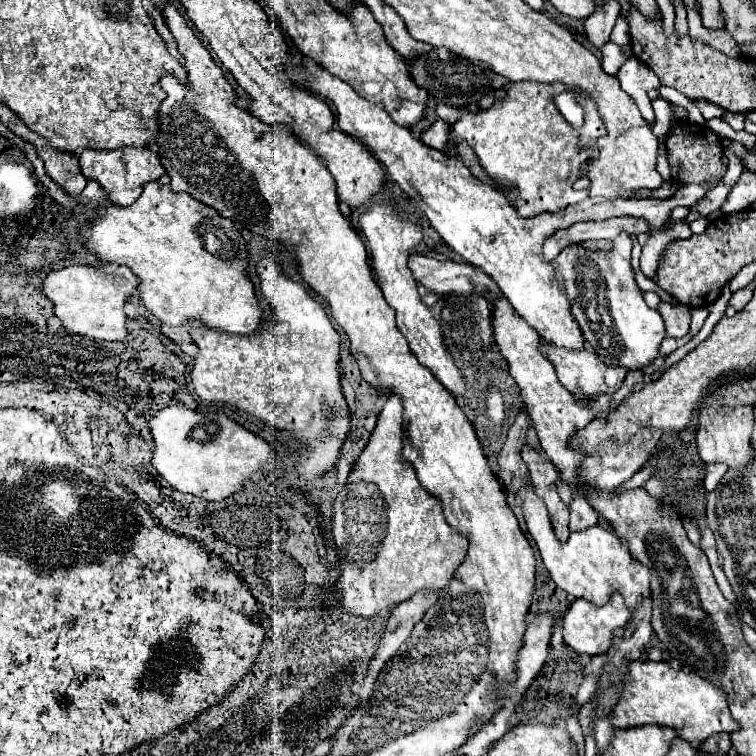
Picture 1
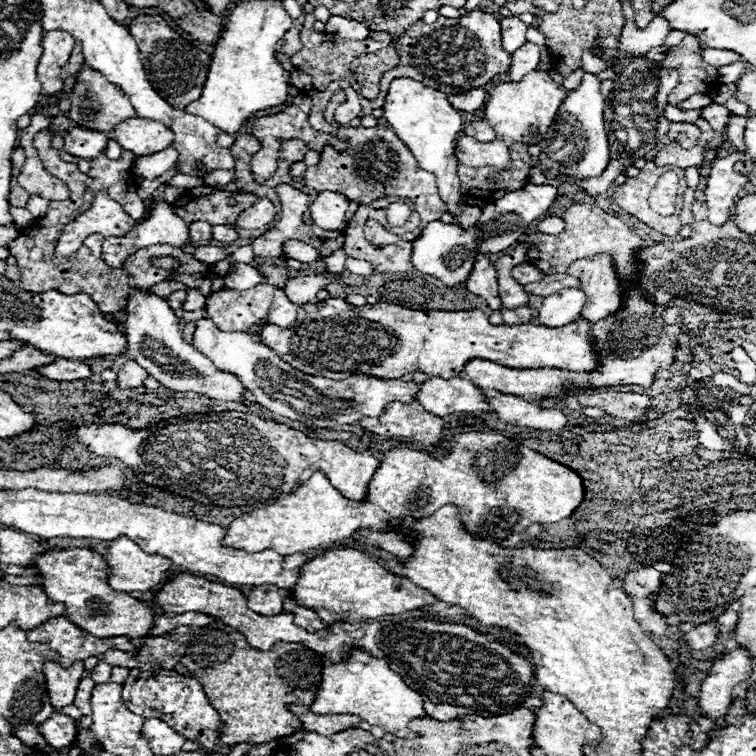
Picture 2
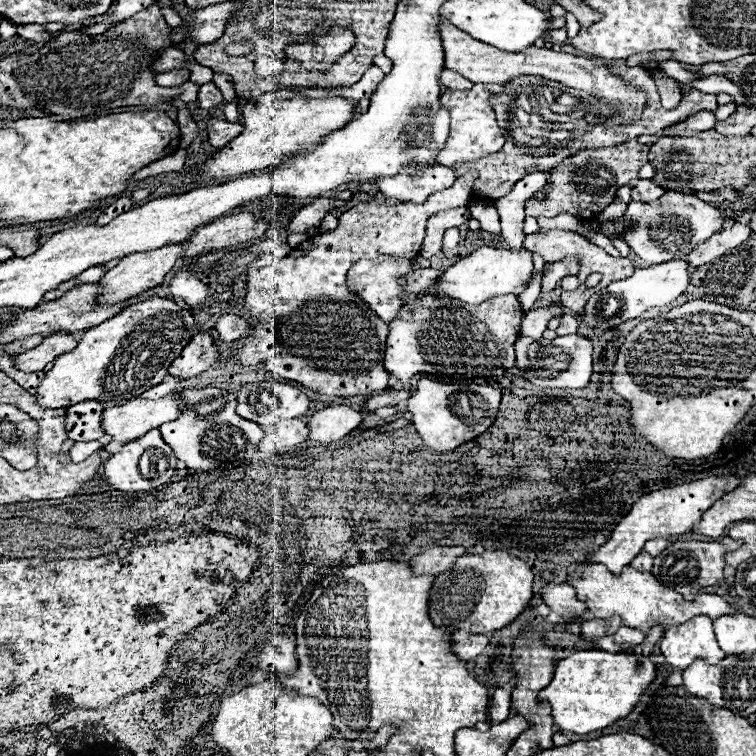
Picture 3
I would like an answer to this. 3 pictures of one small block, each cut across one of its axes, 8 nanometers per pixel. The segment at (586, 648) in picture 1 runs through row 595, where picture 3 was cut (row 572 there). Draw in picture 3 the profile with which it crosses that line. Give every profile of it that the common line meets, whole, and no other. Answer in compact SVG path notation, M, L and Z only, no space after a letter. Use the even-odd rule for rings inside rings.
M720 474L720 476L706 476L706 478L700 478L700 480L692 480L692 482L684 482L684 484L678 484L678 486L660 488L660 490L654 490L650 494L644 494L632 506L632 510L620 520L620 524L614 528L610 540L606 544L602 544L596 552L590 552L586 556L586 560L588 562L600 562L600 564L608 566L608 570L612 570L614 574L620 574L622 568L626 564L630 564L634 556L640 554L642 546L648 540L660 538L660 536L670 538L670 536L692 532L692 528L700 522L702 514L716 500L720 500L724 494L738 488L740 482L742 482L740 476Z

